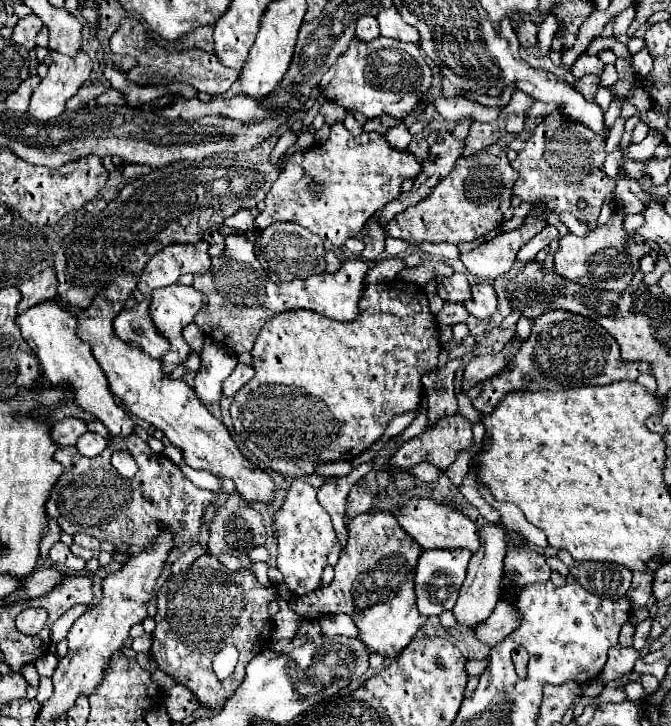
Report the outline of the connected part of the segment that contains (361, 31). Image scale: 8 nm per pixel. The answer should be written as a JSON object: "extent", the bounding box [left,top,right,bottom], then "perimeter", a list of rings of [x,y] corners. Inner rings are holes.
{"extent":[356,16,380,42],"perimeter":[[[362,16],[356,22],[356,36],[358,36],[358,40],[364,40],[364,42],[380,36],[380,28],[378,28],[376,18],[374,16]]]}

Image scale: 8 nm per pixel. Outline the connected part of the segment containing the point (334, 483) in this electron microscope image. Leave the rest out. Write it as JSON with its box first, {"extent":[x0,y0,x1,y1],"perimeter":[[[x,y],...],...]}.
{"extent":[316,466,364,546],"perimeter":[[[358,466],[348,476],[328,478],[326,484],[316,490],[320,506],[324,506],[324,510],[332,516],[332,524],[334,524],[338,542],[342,546],[346,546],[346,542],[348,542],[348,530],[346,530],[344,522],[342,522],[342,518],[344,518],[344,502],[346,502],[346,496],[350,492],[350,488],[352,488],[352,482],[358,482],[362,476],[364,476],[364,472]]]}

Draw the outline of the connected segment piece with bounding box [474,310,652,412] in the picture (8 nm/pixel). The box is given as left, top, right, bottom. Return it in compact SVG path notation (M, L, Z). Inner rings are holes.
M554 310L534 320L534 328L518 354L512 358L512 364L508 364L498 376L484 382L482 394L474 400L474 408L478 412L492 412L502 396L524 388L526 382L530 382L532 390L558 390L578 386L606 386L620 380L636 380L640 374L652 374L652 364L624 362L620 358L616 340L600 324L586 316Z

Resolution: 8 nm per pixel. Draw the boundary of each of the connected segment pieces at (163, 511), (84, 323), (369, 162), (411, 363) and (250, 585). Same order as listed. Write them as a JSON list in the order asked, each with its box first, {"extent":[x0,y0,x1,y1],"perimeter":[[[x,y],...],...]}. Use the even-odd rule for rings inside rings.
[{"extent":[46,434,216,556],"perimeter":[[[136,434],[120,440],[110,438],[104,452],[94,458],[84,458],[74,446],[66,446],[54,454],[54,460],[64,466],[64,472],[46,500],[48,518],[54,518],[68,534],[84,532],[100,542],[112,542],[116,552],[126,556],[142,552],[144,546],[158,536],[162,522],[176,532],[176,544],[192,542],[200,532],[206,506],[216,500],[214,492],[194,486],[174,462],[164,454],[154,454]],[[116,448],[132,450],[138,464],[134,478],[122,478],[110,464]]]},{"extent":[78,276,274,504],"perimeter":[[[120,276],[116,284],[108,284],[104,292],[98,292],[92,298],[92,304],[78,312],[78,334],[82,340],[88,340],[92,346],[92,354],[100,368],[104,370],[110,390],[124,408],[154,428],[162,430],[164,436],[180,448],[184,462],[196,470],[208,470],[214,476],[230,478],[236,484],[240,496],[248,502],[272,504],[274,502],[274,480],[268,472],[254,466],[250,460],[242,456],[234,440],[230,438],[222,420],[214,418],[204,402],[196,396],[196,392],[184,380],[166,380],[166,372],[162,370],[162,362],[132,348],[130,344],[122,342],[112,328],[112,318],[116,312],[124,308],[124,302],[130,298],[132,290],[136,288],[136,276]]]},{"extent":[254,124,420,248],"perimeter":[[[334,124],[328,140],[324,144],[314,144],[304,152],[296,152],[286,160],[284,172],[280,172],[278,180],[272,184],[270,192],[266,194],[266,208],[254,220],[254,232],[262,232],[274,222],[298,222],[300,226],[308,228],[312,234],[320,236],[322,240],[332,242],[334,248],[344,246],[348,238],[354,238],[356,232],[362,230],[362,224],[374,216],[384,204],[396,200],[400,196],[400,184],[406,178],[414,178],[420,174],[420,164],[408,152],[394,150],[384,136],[362,132],[360,136],[352,136],[344,124]]]},{"extent":[230,282,440,478],"perimeter":[[[380,282],[380,284],[370,284],[360,300],[360,316],[352,322],[336,322],[330,318],[320,316],[318,312],[312,310],[288,310],[280,316],[274,316],[262,330],[260,336],[256,338],[256,344],[252,348],[252,368],[254,368],[254,378],[238,390],[234,396],[234,402],[230,406],[230,414],[234,420],[234,432],[238,438],[244,442],[244,446],[268,468],[272,468],[278,474],[290,476],[290,478],[302,478],[314,474],[316,466],[322,462],[334,462],[334,460],[346,460],[350,462],[356,458],[360,452],[368,450],[374,442],[378,442],[388,426],[388,422],[404,412],[414,412],[420,406],[422,400],[422,384],[420,378],[424,372],[434,370],[438,366],[438,352],[440,352],[440,340],[438,340],[438,322],[432,316],[428,308],[428,298],[422,286],[414,282]]]},{"extent":[150,554,278,708],"perimeter":[[[210,554],[200,556],[188,570],[182,570],[180,574],[172,576],[158,590],[158,596],[156,596],[158,612],[156,612],[156,618],[154,618],[156,628],[152,632],[152,648],[150,648],[152,660],[172,680],[188,686],[198,696],[198,702],[202,706],[222,708],[224,700],[228,700],[228,696],[232,696],[232,692],[236,690],[236,684],[240,684],[240,680],[244,680],[246,664],[256,654],[260,654],[266,644],[270,644],[272,622],[270,622],[270,614],[268,614],[268,604],[272,600],[276,600],[276,594],[278,594],[276,588],[274,586],[264,588],[256,580],[252,570],[242,568],[240,572],[230,572],[214,556],[210,556]],[[224,646],[234,646],[238,650],[240,658],[238,658],[236,672],[226,680],[218,680],[214,670],[212,670],[212,660]]]}]

